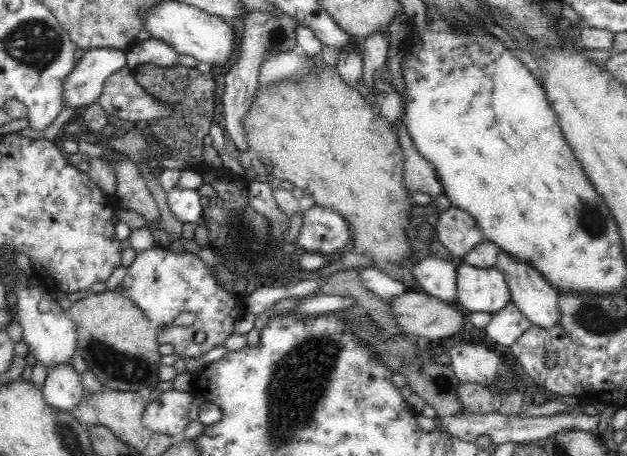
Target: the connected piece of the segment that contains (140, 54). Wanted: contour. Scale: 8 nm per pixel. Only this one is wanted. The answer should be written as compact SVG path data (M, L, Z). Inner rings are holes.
M158 38L139 41L125 50L126 65L132 70L145 63L155 63L160 67L170 67L177 63L177 51Z

